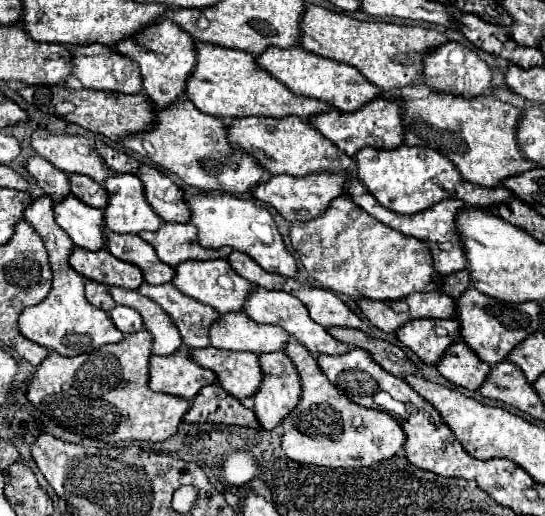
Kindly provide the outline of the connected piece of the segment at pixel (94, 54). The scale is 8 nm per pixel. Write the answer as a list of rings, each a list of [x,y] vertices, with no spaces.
[[[88,44],[88,46],[74,46],[72,52],[72,76],[82,82],[84,88],[92,90],[114,90],[122,94],[138,94],[142,90],[142,78],[140,68],[134,60],[128,60],[126,56],[120,56],[112,52],[112,48],[102,44]]]

